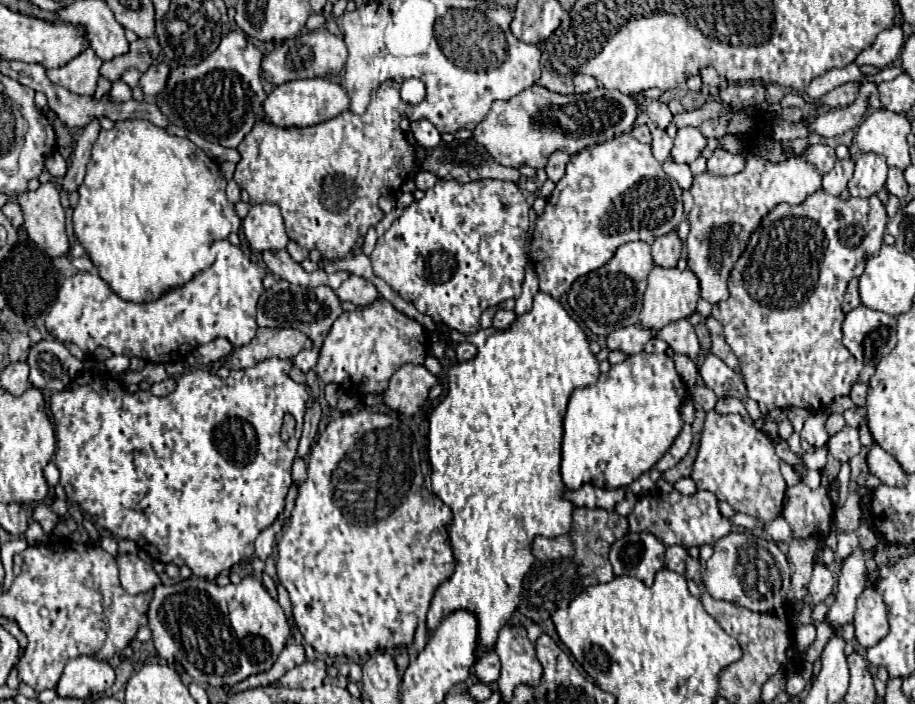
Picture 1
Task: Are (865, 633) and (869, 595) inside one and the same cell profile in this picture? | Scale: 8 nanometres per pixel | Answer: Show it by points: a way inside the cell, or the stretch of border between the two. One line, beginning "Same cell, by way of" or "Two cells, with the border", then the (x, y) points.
Same cell, by way of (863, 615)

